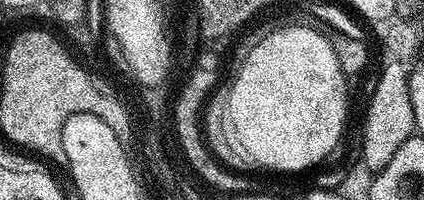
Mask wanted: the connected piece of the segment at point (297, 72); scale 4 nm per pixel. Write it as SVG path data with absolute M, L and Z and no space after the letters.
M285 27L273 30L262 39L234 76L239 85L230 82L225 99L231 102L231 117L235 117L235 129L243 137L243 145L251 149L252 162L276 169L279 173L299 173L311 169L323 161L339 145L343 137L343 124L347 121L347 83L330 40L324 34L308 27Z

